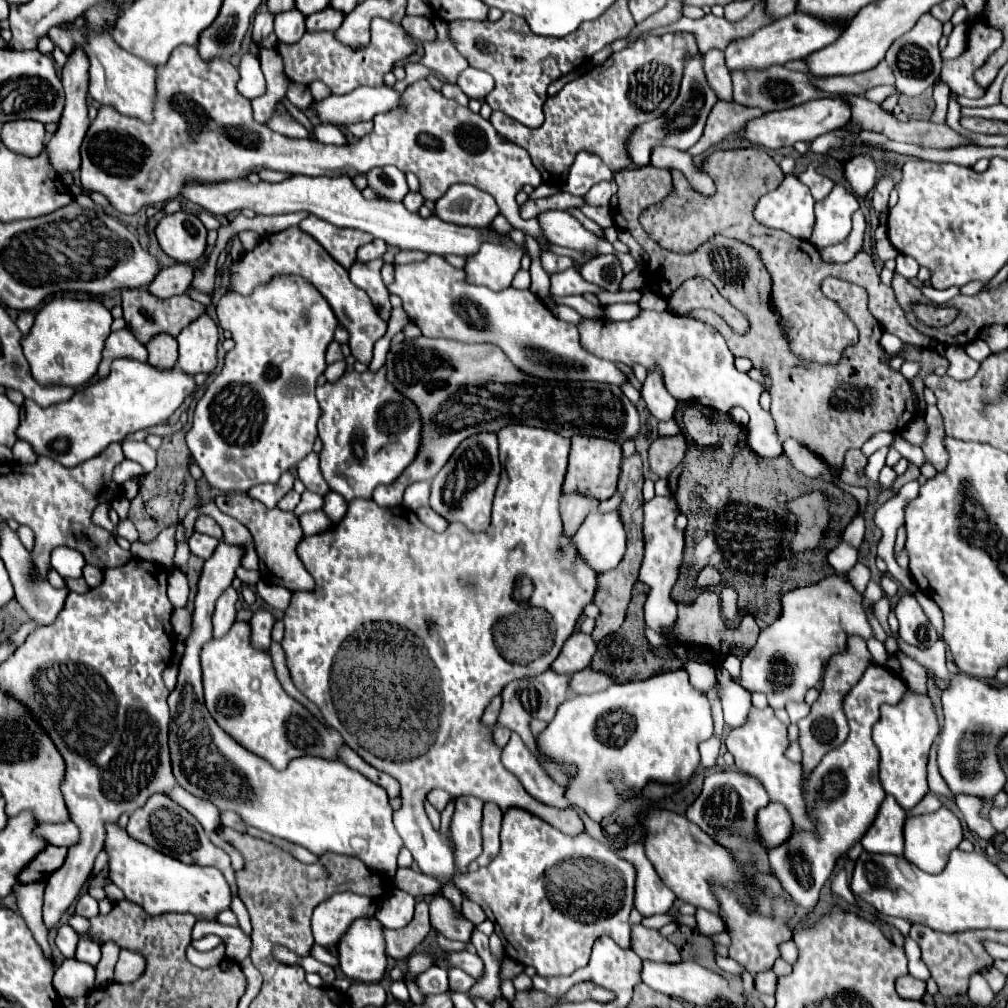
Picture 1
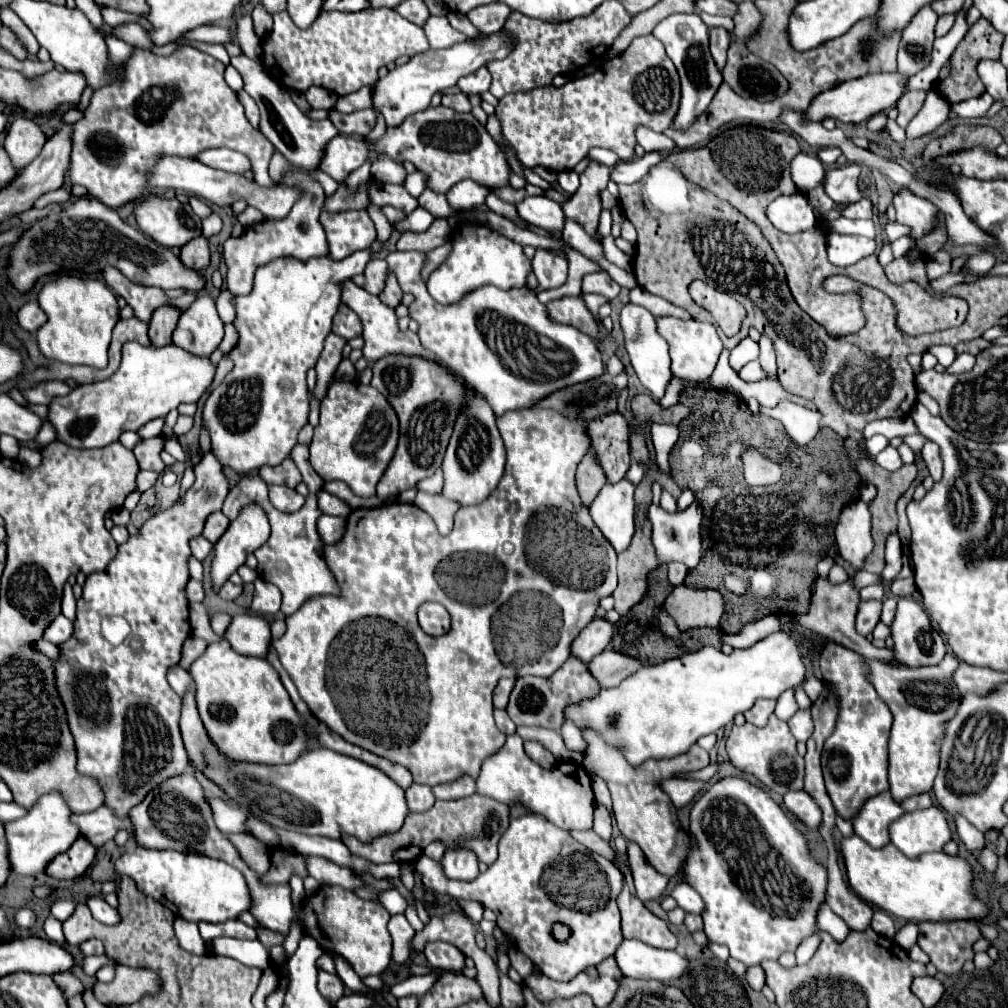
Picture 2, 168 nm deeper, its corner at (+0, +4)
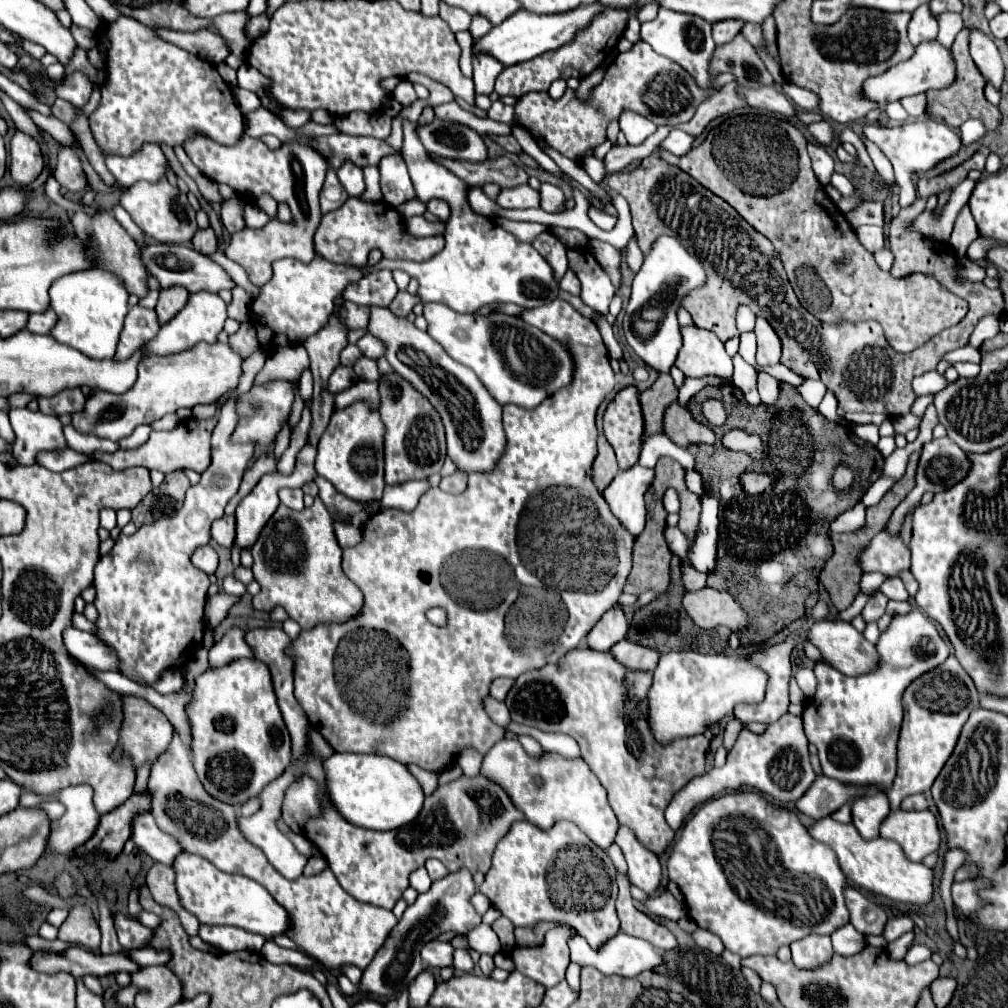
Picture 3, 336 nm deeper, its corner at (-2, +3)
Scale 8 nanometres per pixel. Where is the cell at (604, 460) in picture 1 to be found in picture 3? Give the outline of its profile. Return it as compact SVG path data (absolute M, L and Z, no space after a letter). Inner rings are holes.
M637 387L621 389L609 403L603 417L603 433L615 449L619 469L629 469L637 463L643 447L643 411Z

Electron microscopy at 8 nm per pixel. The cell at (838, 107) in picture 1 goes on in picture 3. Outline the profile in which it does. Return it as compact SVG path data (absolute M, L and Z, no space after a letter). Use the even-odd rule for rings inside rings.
M925 41L921 43L913 57L909 61L903 61L899 65L893 65L889 71L885 71L883 75L871 77L865 81L863 93L867 99L879 103L881 107L885 107L891 101L903 99L907 95L917 95L917 93L927 93L931 89L945 89L955 81L955 59L951 55L949 47L943 47L939 41Z

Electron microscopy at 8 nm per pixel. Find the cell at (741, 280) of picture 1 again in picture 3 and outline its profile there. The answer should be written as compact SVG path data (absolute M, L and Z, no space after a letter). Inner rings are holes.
M981 147L969 161L947 171L945 175L933 179L921 179L917 183L917 201L903 207L897 217L893 217L889 227L889 247L895 255L890 273L897 278L914 273L935 277L951 293L963 297L969 303L969 313L959 325L949 327L935 335L929 343L917 347L917 351L899 355L885 341L883 329L877 321L859 323L821 323L807 309L803 309L789 285L781 259L777 257L773 245L765 241L733 207L729 207L721 197L699 185L691 175L675 165L669 165L657 155L645 157L639 167L627 173L613 173L609 179L611 191L627 199L637 243L643 253L649 251L651 243L659 235L675 237L691 255L701 259L707 271L707 285L685 297L683 307L691 313L693 321L701 329L713 331L723 343L739 331L735 329L735 311L739 303L753 309L755 315L769 319L779 339L783 341L781 363L797 371L805 379L821 379L827 389L831 389L843 411L865 411L865 413L885 413L889 417L907 415L917 399L911 387L911 377L919 371L933 371L941 357L953 349L965 347L977 325L977 321L987 315L1003 315L1003 295L999 289L987 289L983 283L961 281L955 273L957 255L949 243L933 241L921 233L909 233L907 227L925 211L929 195L939 195L941 191L957 187L967 179L971 169L983 171L985 159L989 155L987 147ZM823 357L823 363L819 363ZM821 371L821 377L819 377Z

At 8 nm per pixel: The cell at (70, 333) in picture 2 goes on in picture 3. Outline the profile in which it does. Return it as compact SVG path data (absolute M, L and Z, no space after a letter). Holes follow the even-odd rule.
M103 269L69 273L51 285L49 297L51 307L59 317L51 335L59 343L65 343L93 359L109 359L115 355L119 333L129 311L129 293L117 275Z

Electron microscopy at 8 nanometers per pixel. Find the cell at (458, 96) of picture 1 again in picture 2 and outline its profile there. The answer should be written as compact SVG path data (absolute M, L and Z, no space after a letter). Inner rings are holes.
M457 92L457 94L443 94L441 104L447 106L447 108L455 108L455 110L459 110L459 112L471 112L469 98L467 98L467 94L463 94L463 92Z

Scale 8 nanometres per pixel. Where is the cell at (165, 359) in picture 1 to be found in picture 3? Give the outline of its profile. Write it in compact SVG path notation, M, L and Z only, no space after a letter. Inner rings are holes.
M175 285L171 289L161 289L159 295L159 303L155 307L157 315L159 315L159 323L167 323L169 319L173 319L177 315L177 311L181 311L185 307L189 299L189 291L181 285Z

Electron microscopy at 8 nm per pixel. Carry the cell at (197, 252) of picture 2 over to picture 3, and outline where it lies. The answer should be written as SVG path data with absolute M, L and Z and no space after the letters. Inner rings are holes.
M211 227L199 229L195 233L195 237L193 237L191 243L193 243L193 249L199 251L199 253L203 253L203 255L209 255L209 253L217 251L217 237L215 237L215 233L213 233Z

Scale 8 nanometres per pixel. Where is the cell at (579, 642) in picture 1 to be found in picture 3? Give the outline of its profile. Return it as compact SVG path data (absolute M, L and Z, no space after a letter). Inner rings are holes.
M617 605L597 621L597 625L587 635L587 643L597 651L607 651L627 635L627 629L629 621L623 613L623 607Z

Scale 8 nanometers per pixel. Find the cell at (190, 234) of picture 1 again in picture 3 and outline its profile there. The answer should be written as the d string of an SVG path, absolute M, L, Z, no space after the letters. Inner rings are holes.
M167 179L157 183L137 181L121 195L123 209L131 215L131 219L143 229L143 233L159 243L189 243L197 231L195 209L189 205L187 195L181 193Z

